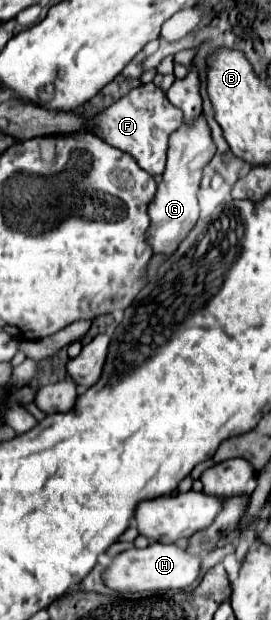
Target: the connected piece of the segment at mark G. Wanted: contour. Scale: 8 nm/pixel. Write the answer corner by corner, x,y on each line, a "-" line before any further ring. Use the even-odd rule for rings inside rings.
205,115
197,117
193,125
181,125
171,137
169,137
169,151
167,151
167,167
163,173
163,179
157,187
157,197
153,199
149,207
151,227
149,227
149,243
153,247
153,253
165,253
167,257
177,249
181,239
193,229
193,225
199,219
199,203
197,203
197,191
203,167
213,159
217,147
211,139
211,129
207,125

